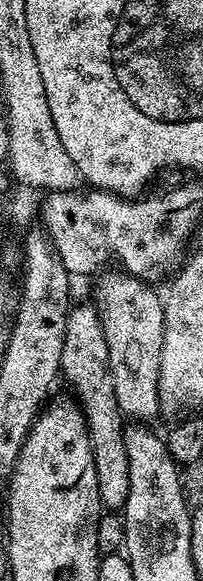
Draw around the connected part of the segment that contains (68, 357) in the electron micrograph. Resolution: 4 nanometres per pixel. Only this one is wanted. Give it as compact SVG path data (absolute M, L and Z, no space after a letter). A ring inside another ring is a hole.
M74 305L65 320L63 354L60 355L61 376L77 394L76 399L88 426L89 441L99 479L99 494L102 505L109 510L124 507L127 491L130 490L130 466L127 462L125 444L125 417L119 410L113 380L109 378L109 355L107 342L102 332L100 313L94 305Z

